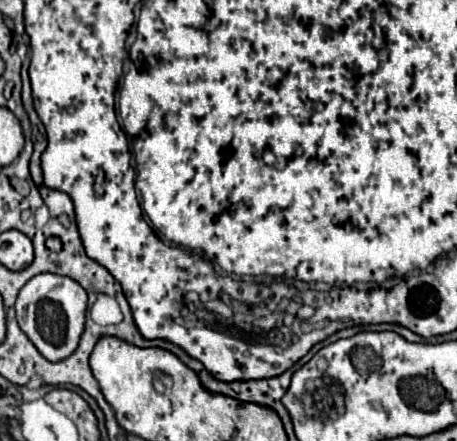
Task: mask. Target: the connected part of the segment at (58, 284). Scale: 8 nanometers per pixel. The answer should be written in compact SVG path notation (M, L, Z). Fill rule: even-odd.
M42 272L28 280L16 298L16 320L22 332L32 340L44 358L50 362L68 358L80 342L86 320L88 296L84 288L68 276Z

